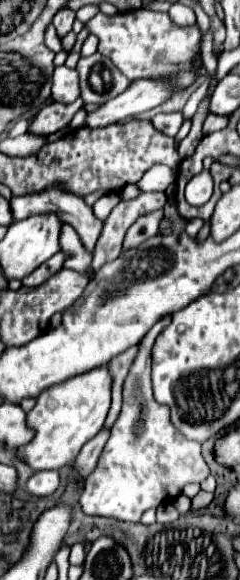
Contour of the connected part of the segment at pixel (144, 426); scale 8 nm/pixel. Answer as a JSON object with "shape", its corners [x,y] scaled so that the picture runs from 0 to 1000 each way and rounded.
{"shape":[[[688,543],[663,550],[663,557],[646,557],[646,564],[629,564],[629,571],[596,581],[588,588],[588,605],[571,609],[546,640],[521,653],[513,664],[513,705],[496,722],[479,726],[471,740],[463,740],[463,757],[446,760],[404,805],[388,809],[388,816],[363,822],[363,836],[346,843],[346,853],[329,860],[329,871],[346,878],[354,888],[413,888],[413,891],[471,891],[496,898],[579,898],[588,884],[621,874],[654,874],[679,864],[704,864],[721,857],[738,857],[754,850],[754,843],[771,840],[771,833],[838,833],[863,819],[871,819],[871,805],[838,784],[838,767],[813,760],[771,757],[763,750],[746,750],[746,743],[729,743],[729,736],[704,726],[704,709],[696,702],[663,698],[638,688],[638,674],[629,674],[629,598],[646,581],[713,557],[713,543]]]}

